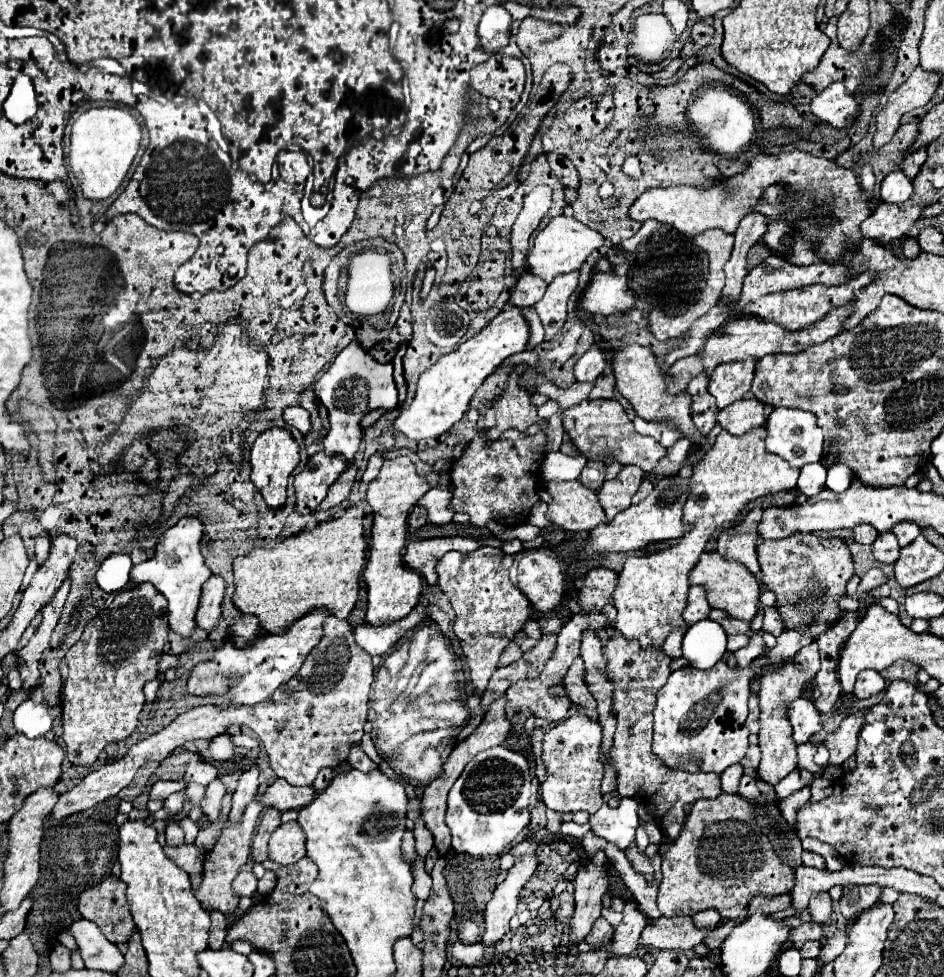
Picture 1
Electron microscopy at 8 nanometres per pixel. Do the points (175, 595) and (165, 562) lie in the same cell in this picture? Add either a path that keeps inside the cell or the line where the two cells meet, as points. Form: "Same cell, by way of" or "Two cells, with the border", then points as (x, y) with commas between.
Same cell, by way of (169, 578)

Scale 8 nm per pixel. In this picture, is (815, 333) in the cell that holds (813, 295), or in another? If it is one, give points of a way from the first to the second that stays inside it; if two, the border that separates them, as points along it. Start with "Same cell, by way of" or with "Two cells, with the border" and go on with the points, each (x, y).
Two cells, with the border (775, 324), (789, 331), (800, 331), (800, 328), (819, 323), (820, 320), (823, 320), (833, 311), (839, 311), (839, 309), (852, 306)

